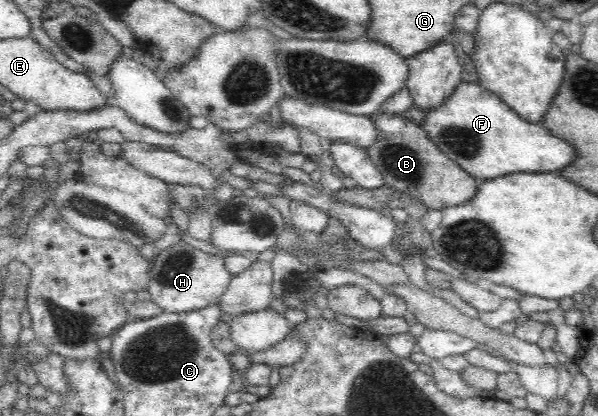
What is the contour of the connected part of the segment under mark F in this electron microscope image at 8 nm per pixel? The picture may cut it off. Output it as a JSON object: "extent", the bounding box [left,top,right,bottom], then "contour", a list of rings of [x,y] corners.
{"extent":[420,81,577,181],"contour":[[[461,81],[441,106],[424,112],[420,125],[429,139],[478,181],[523,171],[554,173],[577,157],[571,144],[517,115],[478,81]]]}

